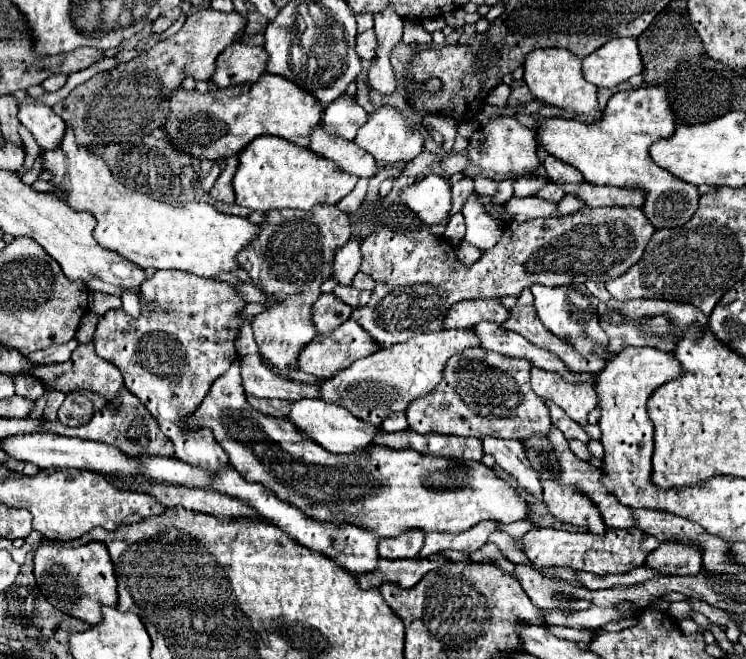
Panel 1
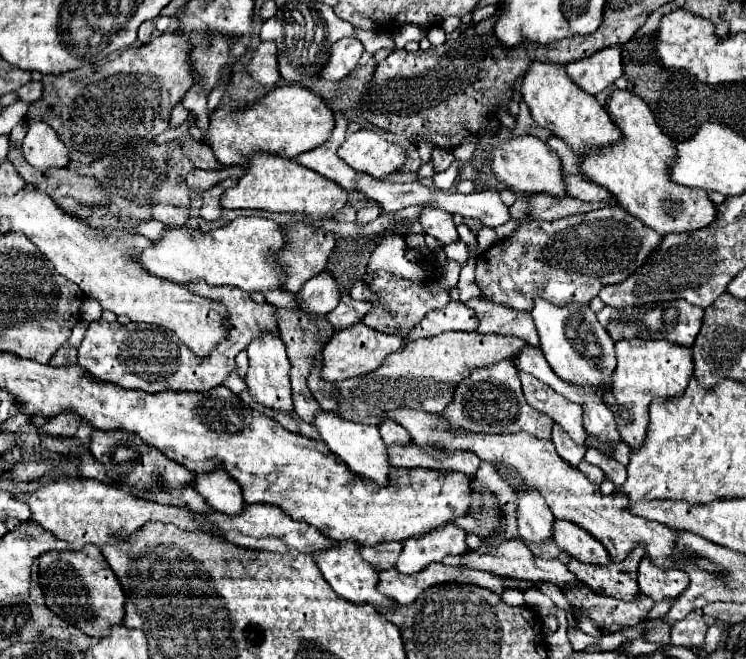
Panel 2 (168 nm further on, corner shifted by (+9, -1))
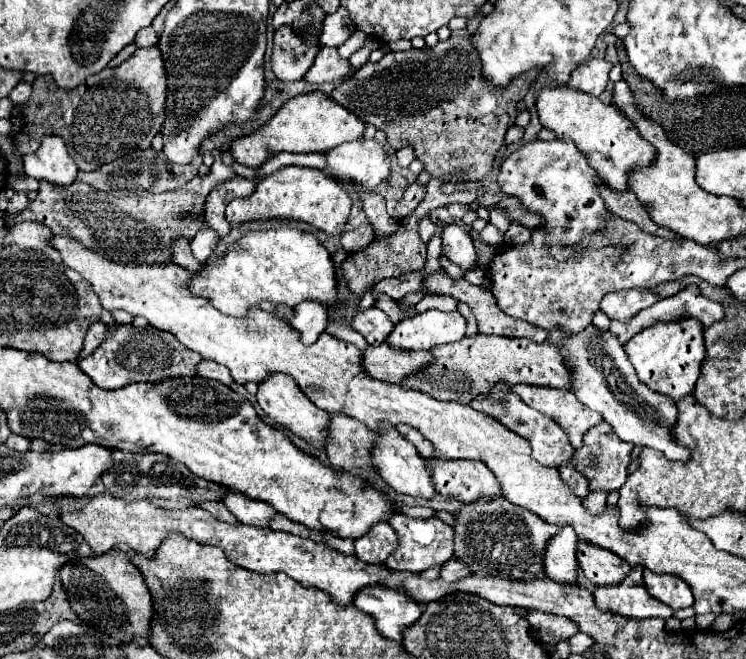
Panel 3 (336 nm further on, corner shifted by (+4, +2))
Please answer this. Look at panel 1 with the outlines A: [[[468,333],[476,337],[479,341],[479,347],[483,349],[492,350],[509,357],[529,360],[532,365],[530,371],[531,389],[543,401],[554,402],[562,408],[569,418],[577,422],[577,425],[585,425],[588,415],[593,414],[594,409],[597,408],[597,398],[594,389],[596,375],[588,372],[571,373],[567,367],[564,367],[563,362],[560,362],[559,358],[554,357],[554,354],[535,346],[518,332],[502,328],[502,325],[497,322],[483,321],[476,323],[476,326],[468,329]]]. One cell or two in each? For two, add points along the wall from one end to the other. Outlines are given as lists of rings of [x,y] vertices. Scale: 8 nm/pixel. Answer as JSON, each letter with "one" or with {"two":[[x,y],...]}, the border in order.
{"A":{"two":[[532,367],[538,366],[556,371],[569,381],[582,382],[587,380],[593,383]]}}

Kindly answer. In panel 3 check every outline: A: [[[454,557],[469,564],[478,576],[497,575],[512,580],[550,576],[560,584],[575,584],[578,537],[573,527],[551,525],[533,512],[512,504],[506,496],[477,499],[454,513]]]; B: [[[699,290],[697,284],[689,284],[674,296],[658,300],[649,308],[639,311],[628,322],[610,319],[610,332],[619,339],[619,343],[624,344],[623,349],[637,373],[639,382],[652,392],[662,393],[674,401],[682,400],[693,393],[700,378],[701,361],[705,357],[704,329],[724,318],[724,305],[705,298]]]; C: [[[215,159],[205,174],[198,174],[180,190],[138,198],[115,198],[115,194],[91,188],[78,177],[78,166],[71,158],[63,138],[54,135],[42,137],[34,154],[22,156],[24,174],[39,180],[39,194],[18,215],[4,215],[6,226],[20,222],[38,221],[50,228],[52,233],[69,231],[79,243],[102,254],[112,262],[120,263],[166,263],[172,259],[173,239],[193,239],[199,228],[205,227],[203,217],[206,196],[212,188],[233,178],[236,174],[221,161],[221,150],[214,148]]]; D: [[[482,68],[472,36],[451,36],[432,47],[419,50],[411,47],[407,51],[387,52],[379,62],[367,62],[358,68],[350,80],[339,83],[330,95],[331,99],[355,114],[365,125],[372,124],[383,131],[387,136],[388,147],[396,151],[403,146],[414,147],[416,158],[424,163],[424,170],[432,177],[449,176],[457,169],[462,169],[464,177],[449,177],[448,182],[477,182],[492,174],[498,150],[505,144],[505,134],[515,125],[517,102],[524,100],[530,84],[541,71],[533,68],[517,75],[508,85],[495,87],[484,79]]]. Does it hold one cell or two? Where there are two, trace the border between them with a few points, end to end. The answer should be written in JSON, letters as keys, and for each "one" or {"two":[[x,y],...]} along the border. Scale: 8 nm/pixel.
{"A":{"two":[[558,527],[546,542],[541,554],[543,572],[545,574]]},"B":{"two":[[704,328],[697,320],[691,318],[672,322],[659,321],[644,327],[624,344]]},"C":{"two":[[76,177],[67,186],[56,186],[43,179],[39,181]]},"D":"one"}

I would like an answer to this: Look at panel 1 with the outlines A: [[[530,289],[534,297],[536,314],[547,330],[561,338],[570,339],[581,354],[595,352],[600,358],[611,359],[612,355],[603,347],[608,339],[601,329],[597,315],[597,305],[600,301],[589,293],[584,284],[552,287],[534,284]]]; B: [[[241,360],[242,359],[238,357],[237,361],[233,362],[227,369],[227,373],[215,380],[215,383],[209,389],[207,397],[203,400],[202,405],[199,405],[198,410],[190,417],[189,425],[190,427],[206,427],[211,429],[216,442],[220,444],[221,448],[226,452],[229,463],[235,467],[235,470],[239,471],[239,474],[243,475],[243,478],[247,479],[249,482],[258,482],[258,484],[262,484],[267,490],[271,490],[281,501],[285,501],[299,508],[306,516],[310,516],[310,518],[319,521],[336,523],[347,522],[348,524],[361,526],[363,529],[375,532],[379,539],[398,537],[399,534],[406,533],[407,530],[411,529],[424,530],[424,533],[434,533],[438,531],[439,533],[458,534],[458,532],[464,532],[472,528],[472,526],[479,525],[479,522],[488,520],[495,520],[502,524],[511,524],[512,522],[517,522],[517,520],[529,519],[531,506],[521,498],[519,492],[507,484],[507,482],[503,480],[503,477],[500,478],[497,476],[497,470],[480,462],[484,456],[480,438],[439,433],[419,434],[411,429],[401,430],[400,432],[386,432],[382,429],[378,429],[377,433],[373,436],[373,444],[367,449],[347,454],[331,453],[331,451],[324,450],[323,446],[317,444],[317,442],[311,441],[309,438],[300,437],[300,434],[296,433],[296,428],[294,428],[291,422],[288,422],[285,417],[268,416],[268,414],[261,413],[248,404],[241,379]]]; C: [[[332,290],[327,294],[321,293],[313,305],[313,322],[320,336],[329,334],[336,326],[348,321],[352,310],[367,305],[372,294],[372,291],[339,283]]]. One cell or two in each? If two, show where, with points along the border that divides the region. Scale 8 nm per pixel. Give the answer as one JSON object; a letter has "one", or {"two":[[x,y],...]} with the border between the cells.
{"A":"one","B":{"two":[[373,444],[395,449],[411,447],[421,453],[479,461]]},"C":{"two":[[332,291],[340,300],[353,308]]}}

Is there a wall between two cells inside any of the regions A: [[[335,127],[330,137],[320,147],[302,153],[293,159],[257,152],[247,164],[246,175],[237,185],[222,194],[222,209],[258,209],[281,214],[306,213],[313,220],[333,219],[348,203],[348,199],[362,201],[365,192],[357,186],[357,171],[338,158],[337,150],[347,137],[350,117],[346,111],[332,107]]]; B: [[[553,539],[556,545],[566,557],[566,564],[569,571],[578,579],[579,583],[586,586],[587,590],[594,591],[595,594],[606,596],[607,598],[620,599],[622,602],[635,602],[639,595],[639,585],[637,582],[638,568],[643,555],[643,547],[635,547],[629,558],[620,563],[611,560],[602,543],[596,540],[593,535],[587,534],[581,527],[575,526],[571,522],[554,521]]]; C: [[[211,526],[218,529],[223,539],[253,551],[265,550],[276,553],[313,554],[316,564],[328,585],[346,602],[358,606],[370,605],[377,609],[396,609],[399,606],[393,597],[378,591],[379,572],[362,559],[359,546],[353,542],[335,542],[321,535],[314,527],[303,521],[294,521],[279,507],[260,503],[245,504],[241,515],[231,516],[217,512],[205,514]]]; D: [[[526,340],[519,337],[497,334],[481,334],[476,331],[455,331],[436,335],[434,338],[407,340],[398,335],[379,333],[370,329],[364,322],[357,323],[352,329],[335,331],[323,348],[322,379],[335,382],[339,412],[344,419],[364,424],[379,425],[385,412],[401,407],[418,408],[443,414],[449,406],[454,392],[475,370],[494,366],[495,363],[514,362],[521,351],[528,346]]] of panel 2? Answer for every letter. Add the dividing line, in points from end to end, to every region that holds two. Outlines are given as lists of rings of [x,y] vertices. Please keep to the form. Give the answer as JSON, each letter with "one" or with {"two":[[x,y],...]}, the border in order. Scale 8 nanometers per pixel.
{"A":{"two":[[292,160],[305,168],[310,168],[329,178],[349,197]]},"B":{"two":[[566,559],[572,557],[592,565],[604,565],[611,561]]},"C":{"two":[[339,542],[329,549],[317,550],[312,553]]},"D":{"two":[[407,340],[403,349],[392,353],[377,369],[366,374],[335,382]]}}

